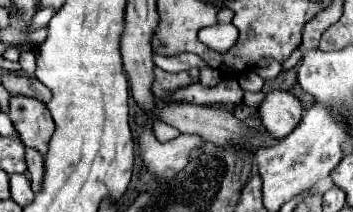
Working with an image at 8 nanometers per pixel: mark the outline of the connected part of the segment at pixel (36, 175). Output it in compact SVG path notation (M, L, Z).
M27 149L27 167L31 173L31 187L35 193L39 193L43 181L43 155L35 149Z

